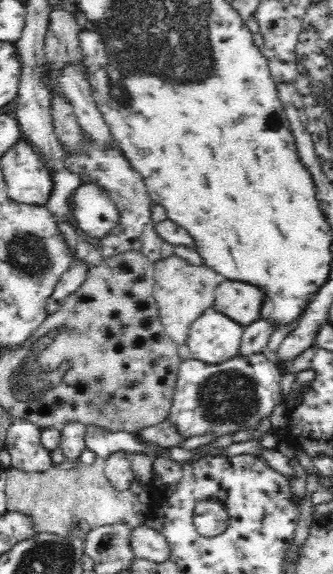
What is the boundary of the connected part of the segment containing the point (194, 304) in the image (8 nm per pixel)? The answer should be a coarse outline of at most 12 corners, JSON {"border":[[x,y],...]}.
{"border":[[177,255],[155,263],[165,334],[186,344],[225,280]]}

